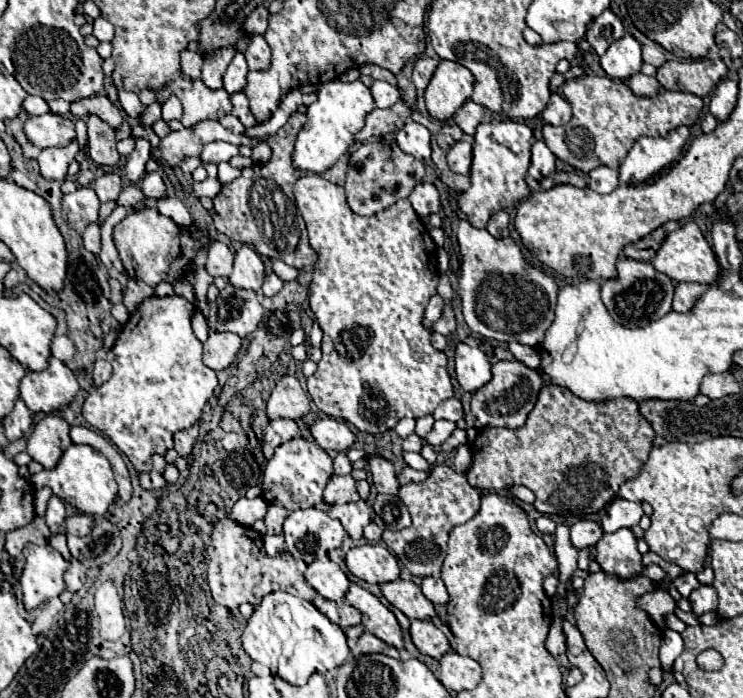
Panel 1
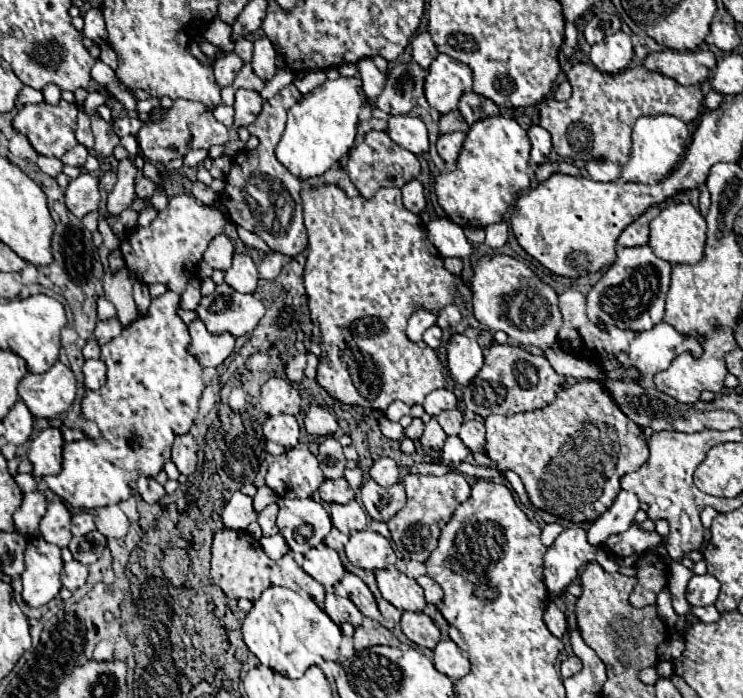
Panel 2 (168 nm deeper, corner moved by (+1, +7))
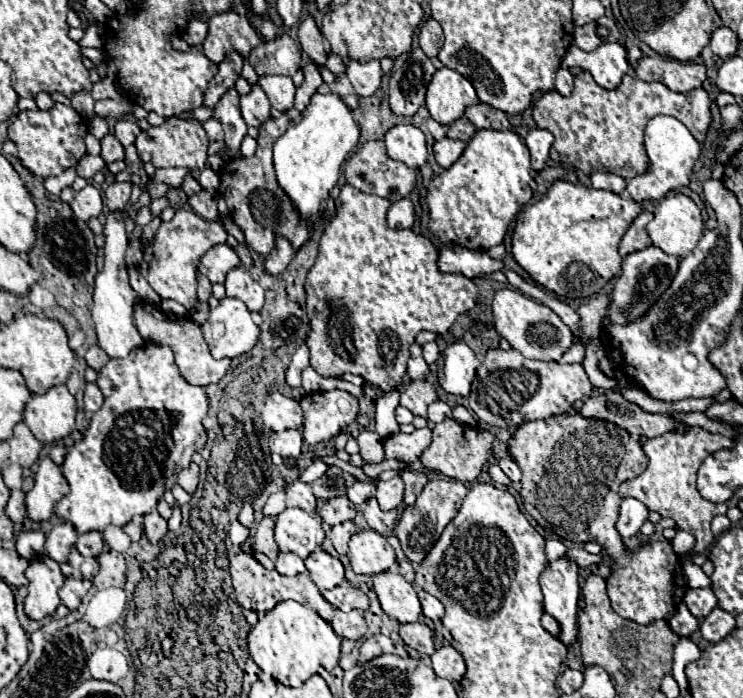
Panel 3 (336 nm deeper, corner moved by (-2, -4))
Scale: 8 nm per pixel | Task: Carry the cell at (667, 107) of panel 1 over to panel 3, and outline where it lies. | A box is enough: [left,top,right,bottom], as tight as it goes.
[533,70,711,180]

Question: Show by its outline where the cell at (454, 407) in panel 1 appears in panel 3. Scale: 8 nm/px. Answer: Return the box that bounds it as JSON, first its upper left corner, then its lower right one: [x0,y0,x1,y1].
[429,400,451,422]

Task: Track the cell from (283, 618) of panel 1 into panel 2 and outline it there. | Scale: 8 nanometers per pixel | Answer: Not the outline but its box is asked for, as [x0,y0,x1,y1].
[242,585,340,679]

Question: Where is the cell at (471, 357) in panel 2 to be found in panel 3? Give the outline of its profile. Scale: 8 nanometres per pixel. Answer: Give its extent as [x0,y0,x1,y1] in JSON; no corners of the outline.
[437,342,481,400]

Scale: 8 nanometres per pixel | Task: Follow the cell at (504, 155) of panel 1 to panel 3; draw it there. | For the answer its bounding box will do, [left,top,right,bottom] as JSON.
[427,130,535,250]

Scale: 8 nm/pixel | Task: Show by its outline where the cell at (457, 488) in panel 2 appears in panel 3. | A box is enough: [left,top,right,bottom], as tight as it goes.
[395,480,467,562]

